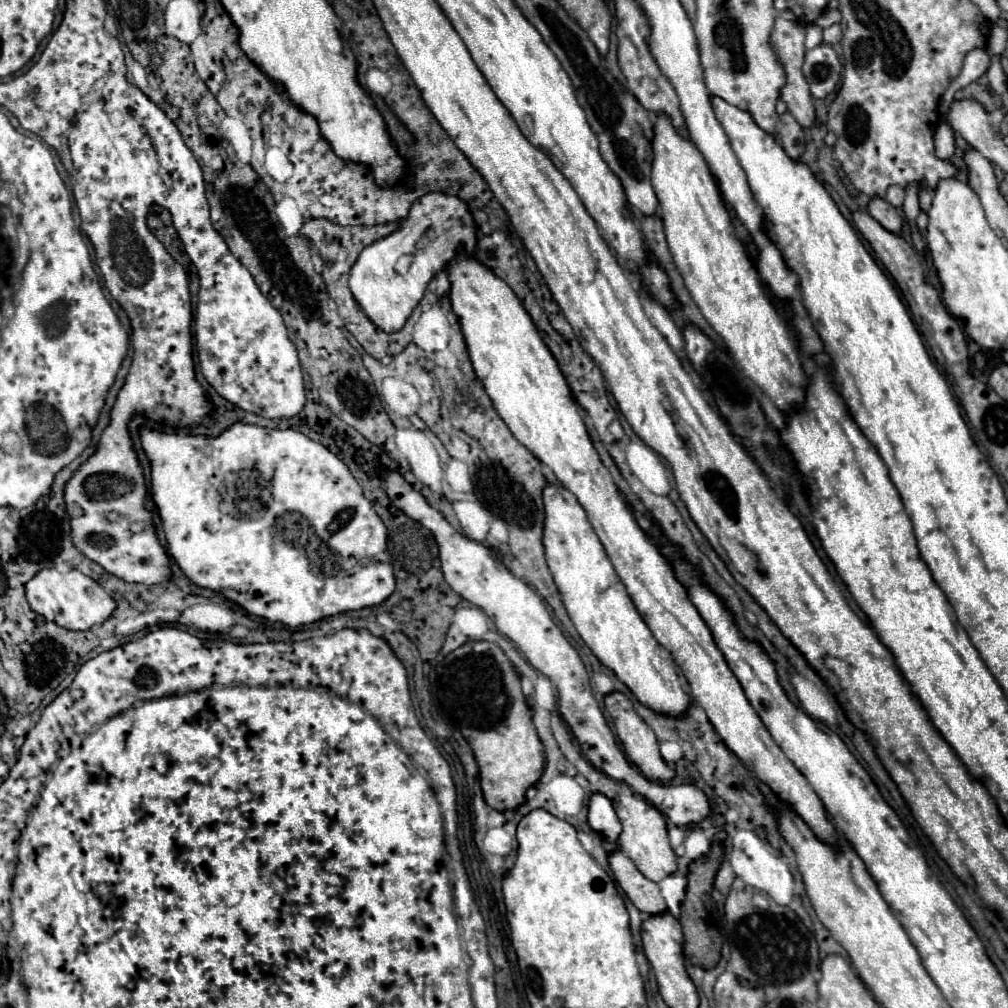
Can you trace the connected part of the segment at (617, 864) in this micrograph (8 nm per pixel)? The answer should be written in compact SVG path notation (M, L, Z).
M623 851L609 853L609 867L611 867L611 873L615 875L619 887L625 891L629 901L641 913L655 915L655 911L667 909L657 883L643 877L643 873L635 867L635 863Z

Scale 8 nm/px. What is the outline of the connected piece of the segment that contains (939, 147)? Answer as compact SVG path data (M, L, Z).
M945 121L935 131L935 151L939 159L951 159L955 153L955 133Z

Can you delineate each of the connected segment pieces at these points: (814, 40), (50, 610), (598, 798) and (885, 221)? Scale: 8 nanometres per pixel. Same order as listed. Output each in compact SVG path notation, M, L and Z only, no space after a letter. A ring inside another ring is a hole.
M809 25L807 27L807 39L805 39L805 47L807 49L813 49L817 45L823 43L823 35L821 35L821 27L817 25Z
M55 567L41 569L33 579L25 583L25 597L35 613L71 631L91 629L93 625L99 625L107 617L111 617L115 609L115 601L111 599L111 595L99 583L85 577L77 569L69 569L67 573L59 573Z
M603 793L591 795L587 805L587 819L589 825L609 841L615 841L621 833L621 823L613 811L611 799L607 799Z
M871 197L867 209L869 209L871 217L877 219L887 231L891 231L891 233L899 233L901 231L901 217L897 215L895 207L891 207L885 199Z

